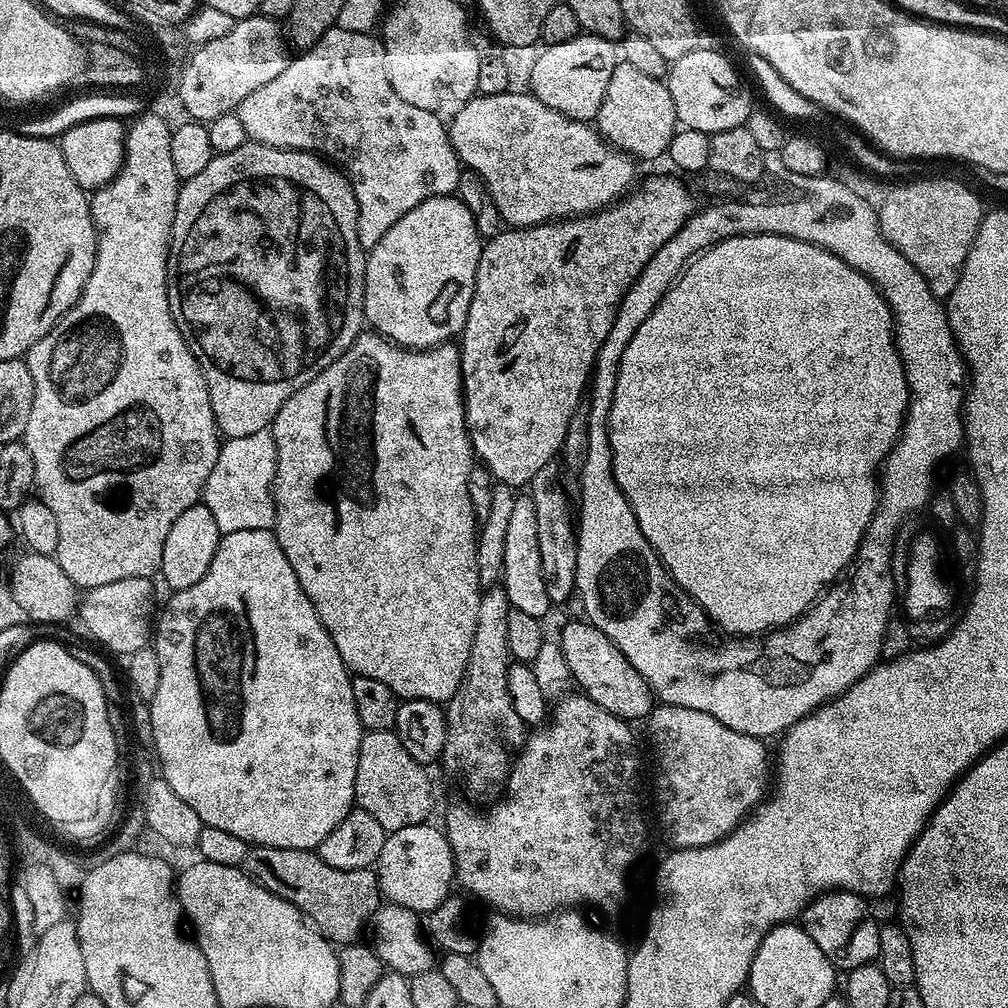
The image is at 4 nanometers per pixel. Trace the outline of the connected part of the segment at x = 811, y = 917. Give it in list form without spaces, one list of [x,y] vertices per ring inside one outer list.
[[[823,892],[817,900],[811,900],[805,906],[802,913],[802,927],[810,938],[814,938],[814,943],[818,945],[818,950],[826,954],[826,958],[837,970],[847,970],[857,968],[863,964],[873,963],[880,955],[878,938],[880,937],[880,924],[872,921],[868,917],[868,908],[865,897],[854,894],[853,892]]]

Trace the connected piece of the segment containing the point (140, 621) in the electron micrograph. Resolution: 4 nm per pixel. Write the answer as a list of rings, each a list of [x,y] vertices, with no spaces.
[[[149,577],[122,578],[87,589],[78,602],[78,618],[110,651],[127,656],[149,645],[156,621],[154,583]]]

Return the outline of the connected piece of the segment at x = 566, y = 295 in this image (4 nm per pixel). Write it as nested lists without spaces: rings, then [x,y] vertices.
[[[675,175],[652,176],[649,180],[641,179],[632,191],[616,201],[610,208],[601,212],[592,212],[589,216],[574,216],[570,220],[554,220],[551,224],[539,224],[533,228],[513,228],[501,230],[498,235],[491,237],[480,249],[480,261],[476,271],[474,298],[470,302],[470,314],[466,318],[466,326],[458,340],[460,349],[460,369],[464,375],[464,417],[468,423],[468,441],[472,444],[475,459],[483,467],[490,470],[493,481],[505,484],[508,488],[520,488],[528,484],[552,459],[561,455],[563,439],[574,410],[578,409],[581,399],[586,396],[590,384],[592,369],[596,363],[596,355],[606,342],[606,334],[610,334],[610,326],[614,326],[614,318],[618,314],[618,306],[630,290],[630,286],[642,274],[646,262],[658,254],[661,246],[666,246],[678,230],[688,221],[692,213],[697,211],[698,203],[692,197],[692,192]]]

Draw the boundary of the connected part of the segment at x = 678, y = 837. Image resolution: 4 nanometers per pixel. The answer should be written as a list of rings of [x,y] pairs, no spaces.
[[[673,704],[655,705],[647,724],[658,762],[660,820],[673,849],[701,848],[725,840],[765,799],[772,780],[772,760],[763,739],[731,730],[713,715]]]

